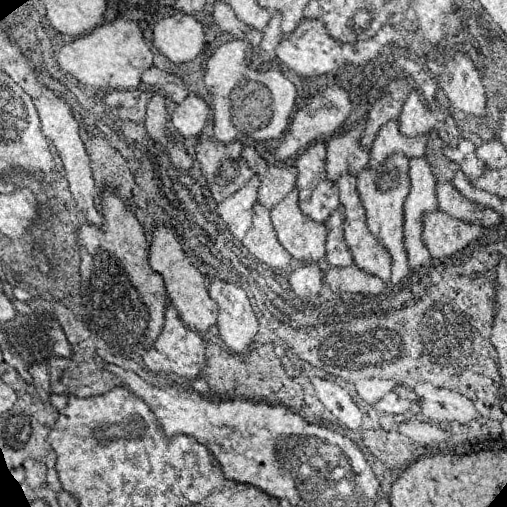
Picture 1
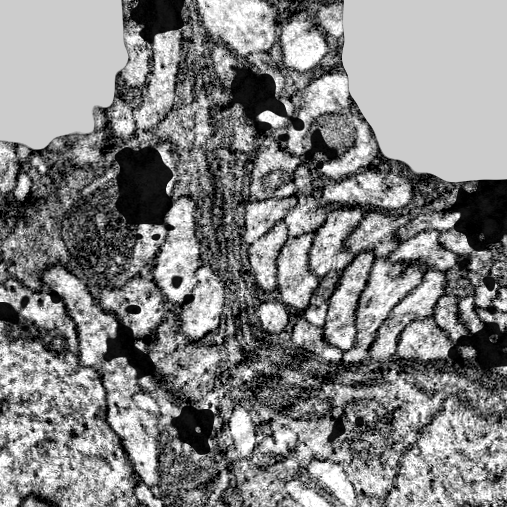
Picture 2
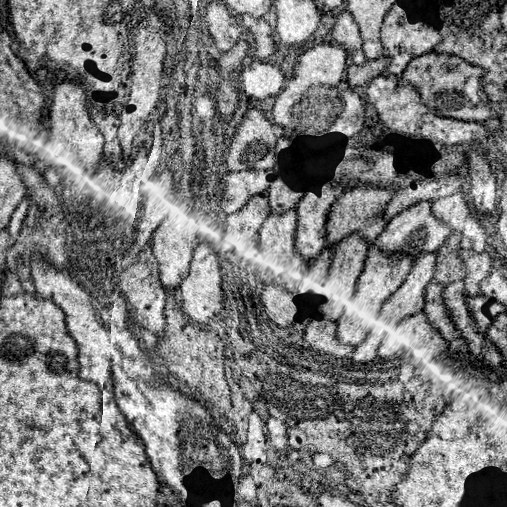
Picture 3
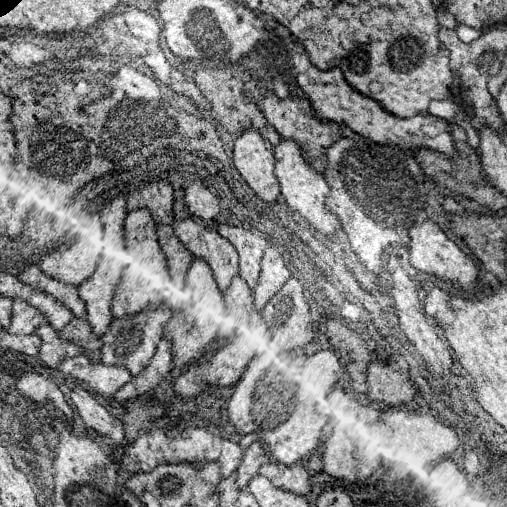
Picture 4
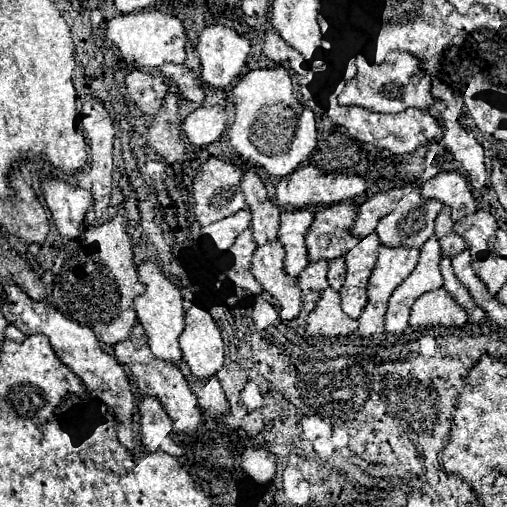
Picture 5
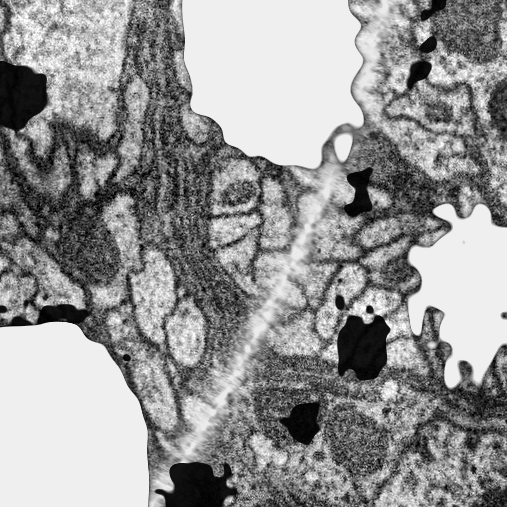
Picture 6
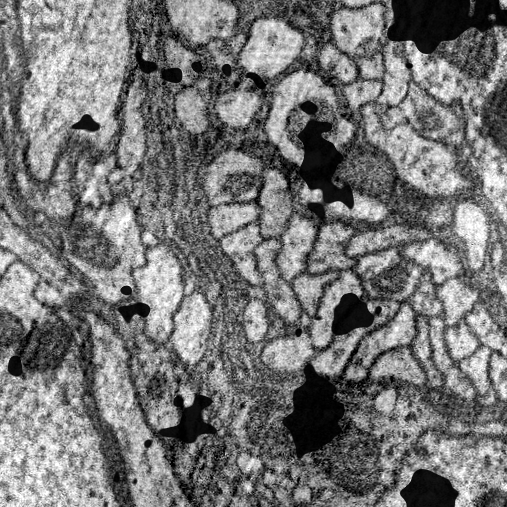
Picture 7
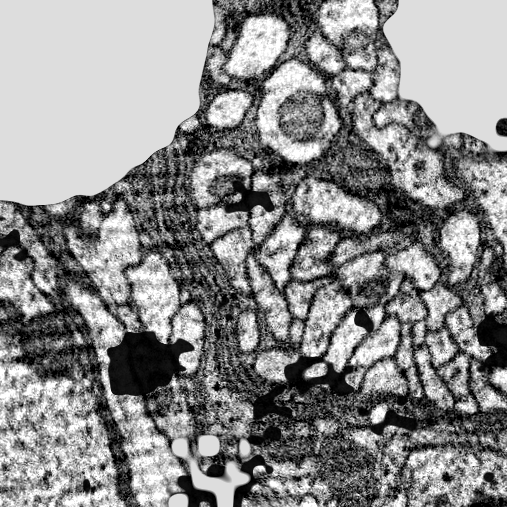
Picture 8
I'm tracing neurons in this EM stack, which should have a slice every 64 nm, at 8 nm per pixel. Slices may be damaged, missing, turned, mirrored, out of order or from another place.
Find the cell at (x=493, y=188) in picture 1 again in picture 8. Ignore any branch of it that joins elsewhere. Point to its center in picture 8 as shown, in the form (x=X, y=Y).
(x=442, y=349)

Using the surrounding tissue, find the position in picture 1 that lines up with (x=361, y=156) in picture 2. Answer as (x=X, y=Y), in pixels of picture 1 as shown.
(x=283, y=106)

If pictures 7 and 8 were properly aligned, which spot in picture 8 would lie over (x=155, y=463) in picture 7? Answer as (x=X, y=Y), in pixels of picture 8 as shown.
(x=161, y=454)

